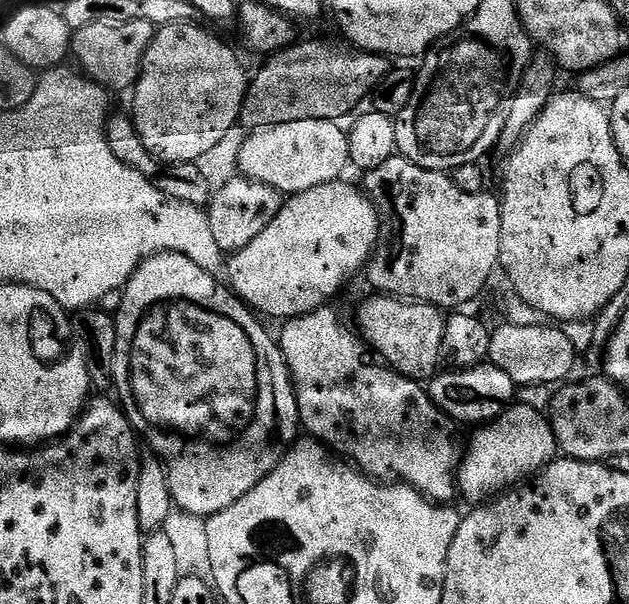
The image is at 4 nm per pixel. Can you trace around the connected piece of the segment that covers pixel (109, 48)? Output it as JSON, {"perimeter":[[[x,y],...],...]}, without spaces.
{"perimeter":[[[129,20],[113,24],[89,24],[74,31],[71,40],[73,58],[79,61],[78,69],[108,92],[130,91],[139,80],[143,69],[143,57],[149,44],[155,39],[157,27],[145,20]]]}

